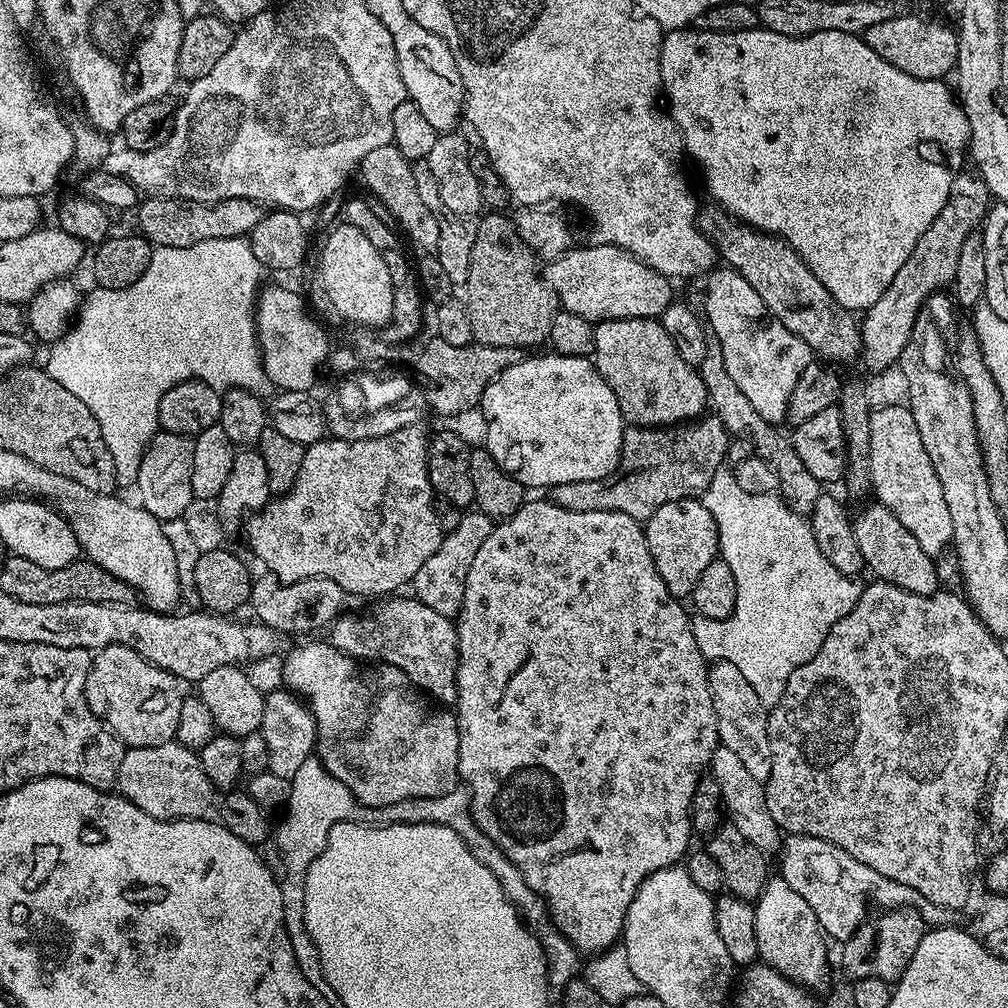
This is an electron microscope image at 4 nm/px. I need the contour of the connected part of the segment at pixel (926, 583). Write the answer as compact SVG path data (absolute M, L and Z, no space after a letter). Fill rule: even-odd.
M879 502L866 505L860 513L855 513L852 529L854 538L858 538L858 548L862 550L865 569L869 573L872 571L877 581L923 596L932 596L941 587L934 557L918 546L918 538L914 538L914 534L906 530L898 518L894 518L886 505Z

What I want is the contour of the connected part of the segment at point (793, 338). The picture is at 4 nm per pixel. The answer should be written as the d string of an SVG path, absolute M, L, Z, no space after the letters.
M720 266L707 280L702 312L707 327L721 342L726 370L762 418L770 424L779 425L788 415L790 394L794 386L798 386L802 370L813 363L814 353L808 349L806 342L802 342L802 338L798 338L798 334L790 334L790 330L786 330L786 326L782 326L782 322L766 310L766 302L758 298L758 290L754 290L742 274Z

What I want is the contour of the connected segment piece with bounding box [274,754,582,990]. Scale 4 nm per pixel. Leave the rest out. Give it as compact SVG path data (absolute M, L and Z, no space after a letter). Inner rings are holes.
M313 754L298 766L298 774L294 774L290 781L292 789L288 795L288 807L282 813L284 821L280 824L280 829L275 829L274 840L280 847L280 864L284 867L282 872L282 883L280 893L284 903L284 924L288 927L288 937L292 940L292 949L296 955L298 966L302 974L311 984L319 985L323 981L322 962L318 958L318 948L306 934L302 913L304 911L304 895L306 894L306 870L310 870L310 862L322 854L326 846L326 838L330 838L330 830L338 822L355 820L358 824L369 826L383 826L385 824L441 824L454 834L458 834L466 842L470 854L482 862L498 878L506 898L516 906L524 923L540 940L540 945L544 947L544 953L548 959L548 971L553 985L557 984L557 989L563 990L571 980L577 979L578 969L582 964L581 953L576 951L576 947L568 941L552 923L552 917L548 915L548 909L543 900L539 899L536 893L531 892L518 870L518 866L508 863L506 854L493 840L474 822L472 817L472 797L469 789L458 786L450 794L439 796L431 800L430 798L410 798L406 802L394 802L394 806L382 806L381 808L368 808L360 804L354 798L354 794L343 784L334 778L321 766L319 755Z

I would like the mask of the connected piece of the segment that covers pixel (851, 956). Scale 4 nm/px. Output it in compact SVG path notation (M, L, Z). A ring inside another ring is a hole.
M919 907L892 908L889 912L880 912L877 916L869 915L857 928L855 934L843 941L840 952L840 964L855 982L862 978L882 978L889 982L900 979L900 975L910 966L918 942L922 942L926 925L920 916Z

